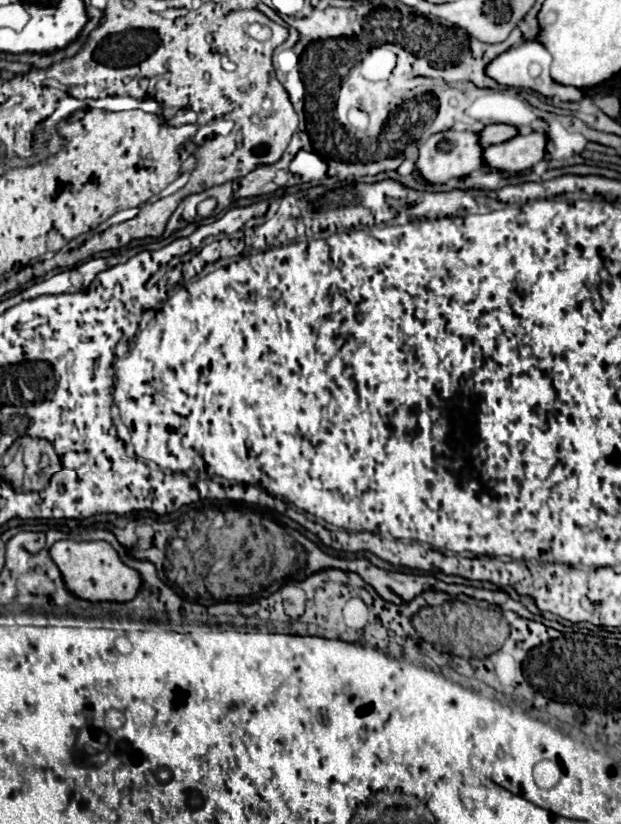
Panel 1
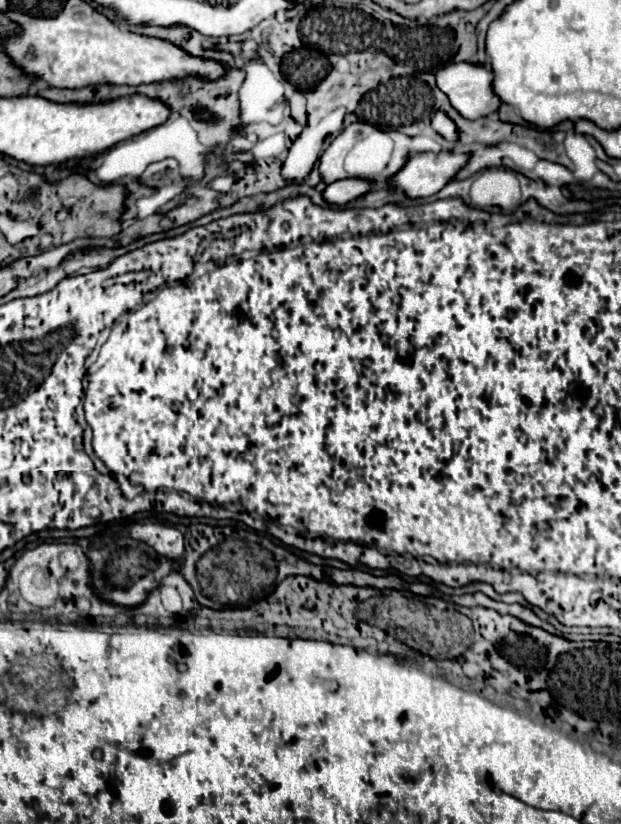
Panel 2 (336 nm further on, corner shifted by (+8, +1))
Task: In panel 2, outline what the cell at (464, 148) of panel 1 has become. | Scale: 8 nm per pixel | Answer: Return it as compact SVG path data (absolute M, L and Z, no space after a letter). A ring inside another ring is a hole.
M346 178L346 180L336 180L336 182L328 184L326 190L322 192L322 198L324 198L328 204L346 206L346 204L354 202L358 196L366 194L368 190L370 190L370 182Z

